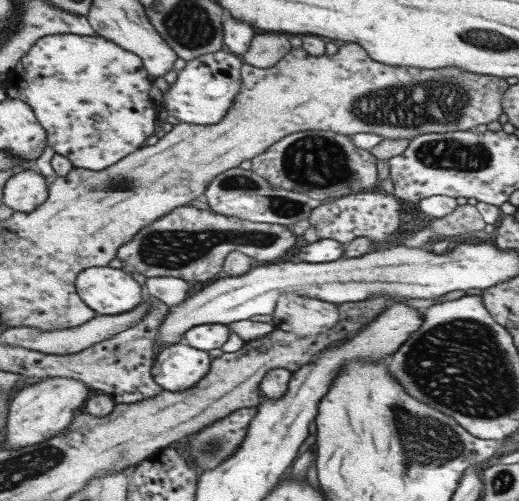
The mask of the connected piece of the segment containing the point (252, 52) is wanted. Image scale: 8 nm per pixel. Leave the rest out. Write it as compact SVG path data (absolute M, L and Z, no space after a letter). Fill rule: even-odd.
M261 34L255 36L249 50L242 55L244 62L259 68L269 68L277 64L289 50L289 38L283 34Z

